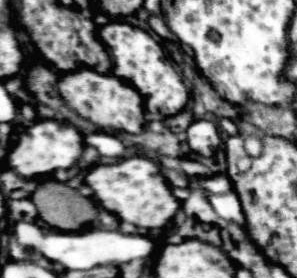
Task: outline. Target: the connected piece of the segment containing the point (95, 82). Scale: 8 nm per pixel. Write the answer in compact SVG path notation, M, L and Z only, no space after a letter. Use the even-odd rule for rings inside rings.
M88 67L76 69L76 71L60 75L56 83L56 91L70 109L74 109L80 117L92 121L100 129L116 129L116 131L126 131L126 133L142 131L144 107L142 107L140 93L130 83L116 79L116 75L110 75L110 73L102 75Z

